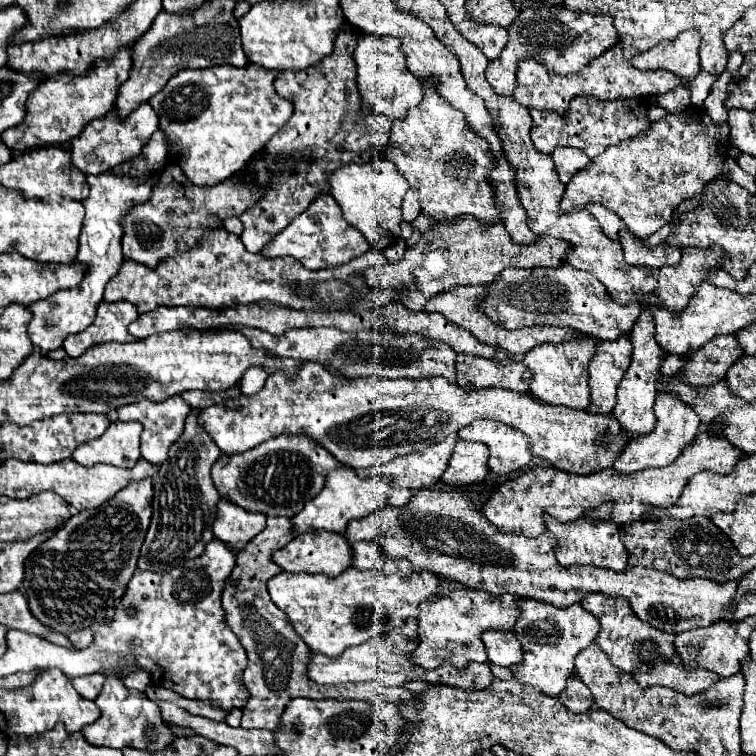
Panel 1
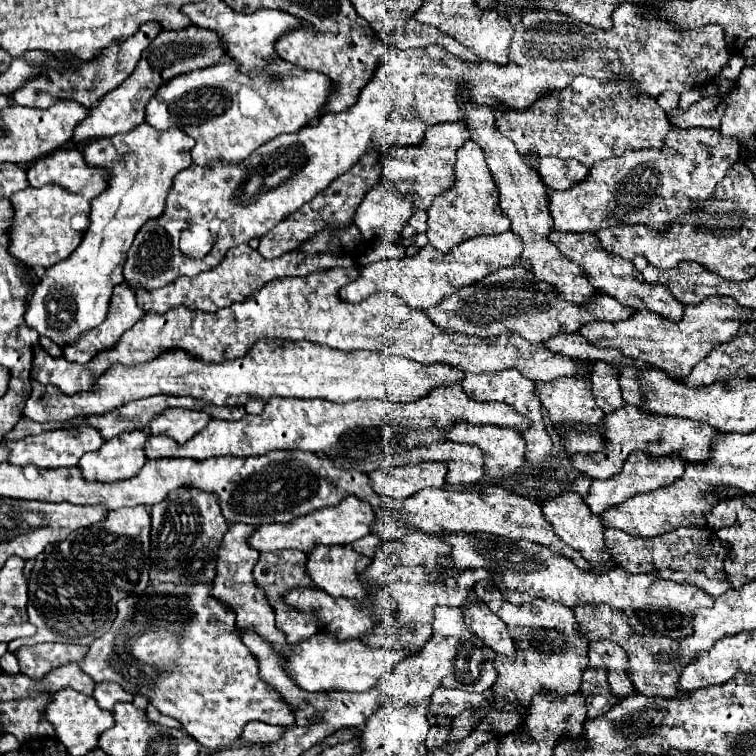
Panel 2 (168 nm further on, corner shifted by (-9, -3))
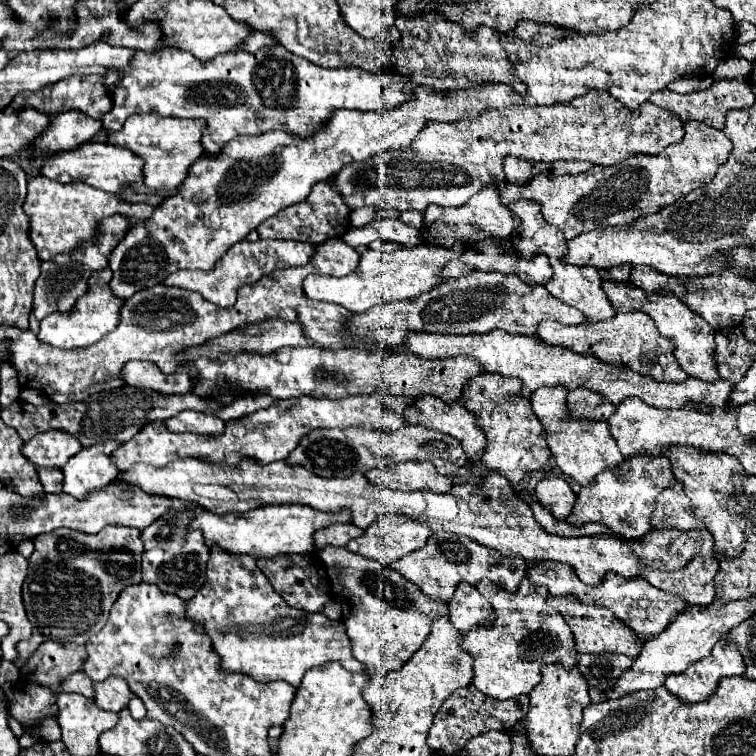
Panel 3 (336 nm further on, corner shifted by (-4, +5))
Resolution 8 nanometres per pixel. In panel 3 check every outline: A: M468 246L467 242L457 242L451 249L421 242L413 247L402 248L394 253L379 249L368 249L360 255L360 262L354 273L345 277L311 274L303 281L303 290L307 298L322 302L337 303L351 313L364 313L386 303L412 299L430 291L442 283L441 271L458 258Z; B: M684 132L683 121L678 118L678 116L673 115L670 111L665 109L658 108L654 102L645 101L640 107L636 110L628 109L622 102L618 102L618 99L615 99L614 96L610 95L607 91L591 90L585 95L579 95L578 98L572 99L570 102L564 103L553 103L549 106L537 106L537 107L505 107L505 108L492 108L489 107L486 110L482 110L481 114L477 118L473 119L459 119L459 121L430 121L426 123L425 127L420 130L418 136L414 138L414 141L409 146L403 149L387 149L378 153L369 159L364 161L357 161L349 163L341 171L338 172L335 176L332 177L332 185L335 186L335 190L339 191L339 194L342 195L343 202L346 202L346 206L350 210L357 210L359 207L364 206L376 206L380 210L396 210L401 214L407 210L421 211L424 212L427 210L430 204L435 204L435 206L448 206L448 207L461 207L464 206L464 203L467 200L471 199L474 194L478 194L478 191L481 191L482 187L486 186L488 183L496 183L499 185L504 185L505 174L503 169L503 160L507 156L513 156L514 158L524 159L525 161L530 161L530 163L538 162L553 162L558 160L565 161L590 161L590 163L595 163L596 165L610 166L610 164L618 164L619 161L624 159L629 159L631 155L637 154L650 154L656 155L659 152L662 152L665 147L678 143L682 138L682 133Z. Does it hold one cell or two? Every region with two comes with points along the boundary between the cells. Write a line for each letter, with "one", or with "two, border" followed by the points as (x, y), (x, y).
A: one
B: one

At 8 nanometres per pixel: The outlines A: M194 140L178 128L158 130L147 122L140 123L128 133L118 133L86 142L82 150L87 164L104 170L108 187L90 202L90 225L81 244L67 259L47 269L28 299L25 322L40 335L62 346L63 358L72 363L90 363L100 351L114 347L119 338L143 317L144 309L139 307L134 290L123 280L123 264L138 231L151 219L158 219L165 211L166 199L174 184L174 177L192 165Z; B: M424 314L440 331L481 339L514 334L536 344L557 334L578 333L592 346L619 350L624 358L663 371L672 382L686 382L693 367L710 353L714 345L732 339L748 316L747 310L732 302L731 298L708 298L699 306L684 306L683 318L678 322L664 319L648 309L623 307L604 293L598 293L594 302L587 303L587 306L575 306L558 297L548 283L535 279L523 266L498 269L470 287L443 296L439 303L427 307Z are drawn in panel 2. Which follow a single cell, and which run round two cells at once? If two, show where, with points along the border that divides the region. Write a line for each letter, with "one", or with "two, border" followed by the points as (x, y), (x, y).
A: two, border (123, 283), (111, 291), (104, 319), (61, 345)
B: two, border (634, 310), (627, 318), (615, 322), (588, 322), (578, 332)

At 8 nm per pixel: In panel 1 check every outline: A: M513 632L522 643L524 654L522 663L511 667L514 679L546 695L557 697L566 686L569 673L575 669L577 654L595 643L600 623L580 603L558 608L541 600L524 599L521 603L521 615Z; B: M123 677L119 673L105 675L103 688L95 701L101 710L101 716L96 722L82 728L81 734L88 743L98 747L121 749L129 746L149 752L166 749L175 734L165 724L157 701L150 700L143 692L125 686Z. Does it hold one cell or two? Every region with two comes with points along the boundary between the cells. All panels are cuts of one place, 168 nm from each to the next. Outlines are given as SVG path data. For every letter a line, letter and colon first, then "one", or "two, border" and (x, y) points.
A: one
B: one

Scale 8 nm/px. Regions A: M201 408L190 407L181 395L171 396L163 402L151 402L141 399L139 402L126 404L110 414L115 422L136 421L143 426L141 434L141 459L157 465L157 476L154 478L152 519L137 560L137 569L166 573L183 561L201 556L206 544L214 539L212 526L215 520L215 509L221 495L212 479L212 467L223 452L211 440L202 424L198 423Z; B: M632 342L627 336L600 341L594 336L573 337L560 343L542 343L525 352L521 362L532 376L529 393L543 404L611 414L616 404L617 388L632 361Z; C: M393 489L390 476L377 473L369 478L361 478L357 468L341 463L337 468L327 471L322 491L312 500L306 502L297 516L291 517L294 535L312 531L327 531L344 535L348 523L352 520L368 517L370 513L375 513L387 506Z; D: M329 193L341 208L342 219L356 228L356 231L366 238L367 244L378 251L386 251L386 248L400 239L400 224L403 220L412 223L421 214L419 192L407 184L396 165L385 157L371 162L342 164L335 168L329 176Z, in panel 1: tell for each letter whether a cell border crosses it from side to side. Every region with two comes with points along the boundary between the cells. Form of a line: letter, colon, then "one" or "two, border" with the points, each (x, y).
A: two, border (191, 407), (186, 412), (179, 435), (169, 446), (166, 457), (157, 465)
B: two, border (601, 341), (588, 366), (589, 400), (586, 409)
C: one
D: two, border (410, 188), (405, 192), (400, 203), (403, 219)

